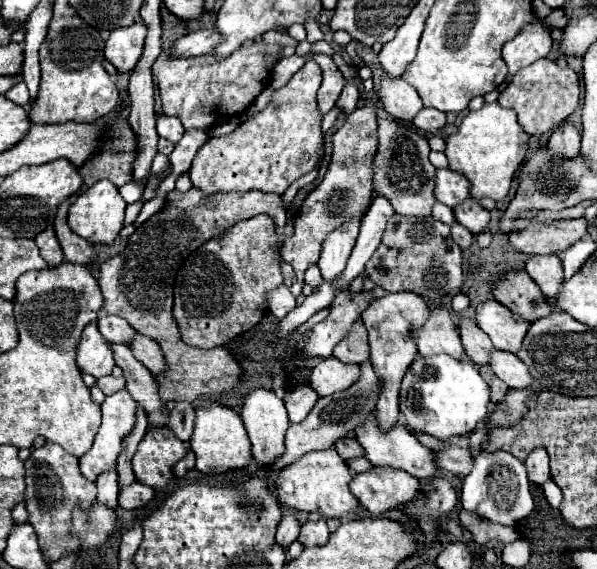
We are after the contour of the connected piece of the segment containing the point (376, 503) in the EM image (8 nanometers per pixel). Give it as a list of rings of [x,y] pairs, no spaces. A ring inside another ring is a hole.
[[[376,468],[364,474],[356,474],[350,482],[350,490],[360,504],[374,516],[382,516],[388,510],[410,504],[418,498],[420,480],[392,468]]]

